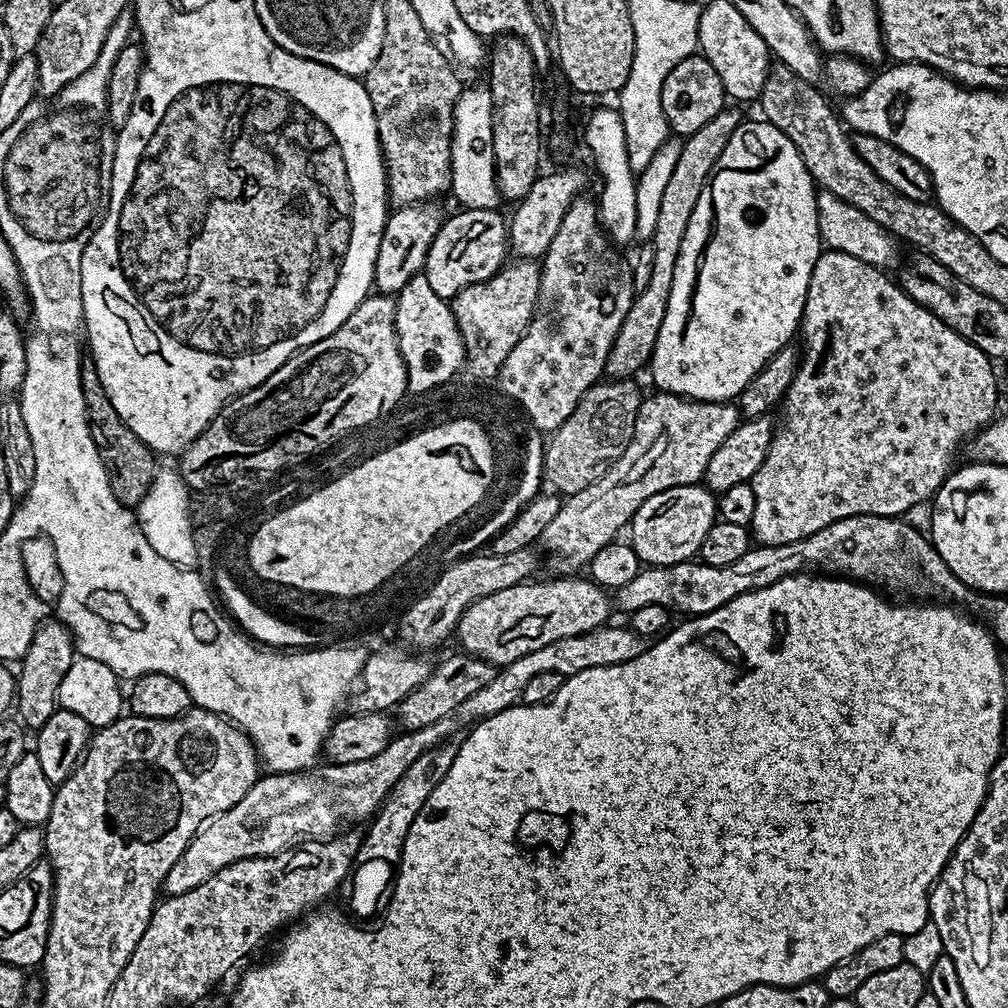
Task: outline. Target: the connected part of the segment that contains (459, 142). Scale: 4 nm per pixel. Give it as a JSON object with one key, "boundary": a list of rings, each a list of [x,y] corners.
{"boundary":[[[465,87],[460,93],[460,99],[456,102],[456,110],[454,113],[454,127],[452,129],[452,186],[451,195],[456,195],[456,200],[461,209],[465,208],[496,208],[498,202],[498,189],[496,187],[496,155],[494,154],[494,146],[492,145],[492,93],[487,87],[480,88]]]}

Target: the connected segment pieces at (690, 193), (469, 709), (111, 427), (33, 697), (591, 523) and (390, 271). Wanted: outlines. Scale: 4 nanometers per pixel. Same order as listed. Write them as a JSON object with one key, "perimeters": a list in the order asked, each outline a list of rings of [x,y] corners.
{"perimeters":[[[[726,106],[702,130],[687,137],[680,145],[678,163],[670,174],[666,191],[662,194],[662,202],[658,209],[658,222],[654,226],[654,234],[650,241],[653,248],[653,265],[650,282],[641,292],[635,293],[630,310],[626,310],[626,318],[622,318],[622,326],[618,326],[618,334],[614,338],[614,346],[610,346],[605,373],[612,378],[632,378],[640,367],[647,365],[652,359],[652,351],[658,342],[658,330],[662,330],[662,318],[666,318],[666,306],[670,302],[670,286],[674,286],[674,266],[678,258],[678,250],[682,250],[682,238],[686,238],[686,226],[690,223],[690,214],[694,214],[694,206],[698,206],[698,194],[702,194],[702,186],[710,178],[714,170],[714,162],[726,150],[726,142],[738,130],[742,123],[742,115],[736,106]]],[[[609,622],[603,628],[595,628],[586,634],[574,634],[570,638],[558,638],[550,646],[530,650],[522,658],[503,665],[497,671],[490,686],[470,694],[462,706],[452,715],[438,718],[430,726],[422,726],[405,731],[388,741],[388,745],[374,758],[366,762],[346,762],[345,764],[321,763],[304,769],[303,772],[273,772],[261,775],[256,785],[246,790],[242,802],[234,802],[230,810],[215,816],[203,828],[199,828],[194,838],[182,850],[182,858],[166,874],[162,888],[168,896],[184,894],[202,886],[206,878],[218,874],[226,866],[246,858],[273,856],[292,847],[301,838],[327,838],[339,833],[345,826],[356,826],[359,820],[367,821],[373,817],[384,799],[392,792],[394,785],[414,766],[420,754],[437,744],[445,743],[448,736],[459,724],[475,725],[502,710],[512,707],[520,700],[526,682],[537,674],[557,672],[565,678],[590,670],[594,666],[614,666],[638,658],[646,647],[645,637],[632,631],[631,627],[619,628]]],[[[85,362],[80,365],[80,377],[82,378],[82,398],[86,398],[86,422],[90,426],[90,438],[94,438],[94,446],[98,450],[98,458],[102,458],[102,466],[110,478],[110,490],[118,502],[126,507],[135,509],[150,490],[158,469],[157,453],[148,447],[130,426],[114,410],[114,402],[106,394],[102,382],[96,373],[96,365]]],[[[41,623],[37,628],[28,652],[19,661],[20,672],[18,670],[15,677],[14,712],[16,710],[19,723],[28,730],[39,730],[46,726],[50,714],[58,711],[58,686],[62,686],[62,678],[66,678],[66,670],[70,670],[74,659],[74,641],[67,623],[48,623]]],[[[657,391],[656,396],[644,398],[637,412],[638,421],[628,449],[618,457],[603,476],[586,490],[567,497],[558,514],[546,526],[542,545],[552,557],[548,564],[560,578],[576,574],[579,568],[587,569],[594,554],[602,546],[613,543],[620,531],[629,527],[632,515],[654,494],[674,486],[697,483],[706,470],[706,462],[714,450],[726,442],[742,417],[732,402],[715,404],[701,400],[686,400]]],[[[435,201],[403,205],[389,215],[379,243],[378,258],[375,259],[373,285],[381,295],[395,295],[410,278],[421,273],[430,243],[444,221],[437,206]]]]}

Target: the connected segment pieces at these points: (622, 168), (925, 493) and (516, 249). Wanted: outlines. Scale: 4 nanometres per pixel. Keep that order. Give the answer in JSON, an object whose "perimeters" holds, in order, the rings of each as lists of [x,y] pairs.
{"perimeters":[[[[615,107],[596,108],[588,116],[584,124],[584,144],[592,151],[592,160],[604,179],[604,185],[598,195],[598,211],[600,226],[608,239],[617,246],[625,246],[637,239],[636,223],[638,222],[638,198],[636,197],[637,177],[630,166],[630,158],[626,150],[626,130],[622,126],[622,118]]],[[[824,250],[824,251],[821,251],[821,254],[820,254],[820,257],[819,257],[819,258],[818,258],[818,259],[817,259],[817,260],[816,260],[816,261],[815,261],[815,262],[814,262],[814,270],[813,270],[813,271],[812,271],[812,273],[811,273],[811,274],[810,274],[810,282],[809,282],[809,283],[808,283],[808,293],[807,293],[807,294],[806,294],[806,302],[805,302],[805,303],[804,303],[804,314],[803,314],[803,317],[802,317],[802,336],[803,336],[803,332],[804,332],[804,352],[803,352],[803,348],[802,348],[802,355],[801,355],[801,356],[800,356],[800,357],[799,357],[799,360],[798,360],[798,363],[797,363],[797,365],[796,365],[796,373],[795,373],[795,374],[794,374],[794,382],[790,382],[790,386],[789,386],[789,387],[788,387],[788,393],[787,393],[787,394],[786,394],[786,395],[785,395],[785,396],[784,396],[784,399],[783,399],[783,401],[782,401],[782,409],[783,409],[783,408],[784,408],[784,417],[782,417],[782,418],[781,418],[781,420],[780,420],[780,424],[779,424],[779,420],[778,420],[778,427],[777,427],[777,428],[776,428],[776,429],[775,429],[775,431],[773,431],[773,433],[772,433],[772,441],[771,441],[771,442],[770,442],[770,450],[769,450],[769,451],[768,451],[768,453],[767,453],[767,454],[766,454],[766,458],[765,458],[765,459],[764,459],[764,461],[763,461],[763,462],[762,462],[762,466],[758,466],[758,474],[754,474],[754,475],[753,475],[753,476],[752,476],[752,479],[751,479],[751,481],[750,481],[750,483],[751,483],[751,486],[752,486],[752,489],[753,489],[753,490],[754,490],[754,518],[753,518],[753,519],[752,519],[752,523],[751,523],[751,525],[750,525],[750,532],[751,532],[751,535],[752,535],[752,536],[753,536],[753,537],[755,537],[755,539],[756,539],[756,536],[757,536],[757,538],[758,538],[758,539],[757,539],[757,541],[759,541],[759,543],[760,543],[760,544],[789,544],[789,543],[790,543],[790,542],[798,542],[798,541],[799,541],[799,540],[801,540],[801,539],[802,539],[802,538],[806,538],[806,537],[807,537],[807,536],[809,536],[809,535],[810,535],[810,534],[814,534],[814,533],[815,533],[815,532],[817,532],[817,531],[818,531],[818,530],[822,530],[822,529],[823,529],[823,528],[825,528],[825,527],[826,527],[826,526],[830,526],[830,525],[831,525],[831,524],[833,524],[833,523],[834,523],[834,522],[838,522],[838,521],[839,521],[839,520],[841,520],[841,519],[842,519],[842,518],[850,518],[850,517],[851,517],[851,516],[895,516],[895,517],[897,517],[897,518],[900,518],[900,517],[903,517],[903,516],[904,516],[904,515],[905,515],[905,514],[908,514],[908,513],[904,513],[904,512],[908,512],[908,511],[910,511],[910,510],[911,510],[911,508],[916,508],[916,507],[918,507],[918,506],[919,506],[919,504],[920,504],[920,503],[922,503],[922,502],[923,502],[923,500],[928,500],[928,501],[931,501],[931,500],[932,500],[932,499],[933,499],[933,497],[935,497],[935,495],[936,495],[936,492],[937,492],[937,490],[939,490],[939,489],[940,489],[940,487],[941,487],[941,486],[943,486],[943,485],[944,485],[944,479],[946,479],[946,477],[948,477],[948,473],[949,473],[949,471],[950,471],[950,469],[951,469],[951,468],[952,468],[952,467],[953,467],[953,464],[952,464],[952,455],[954,455],[954,454],[955,454],[955,452],[956,452],[956,447],[958,447],[958,446],[959,446],[959,444],[960,444],[960,443],[962,443],[962,442],[963,442],[963,440],[965,440],[965,442],[968,442],[968,441],[971,441],[971,440],[972,440],[972,439],[973,439],[973,437],[975,437],[975,436],[976,436],[976,434],[977,434],[977,433],[978,433],[978,432],[980,432],[980,430],[981,430],[981,429],[984,429],[984,428],[985,428],[985,427],[987,427],[987,426],[988,426],[988,425],[989,425],[989,424],[990,424],[990,423],[991,423],[991,422],[993,422],[993,420],[994,420],[994,417],[995,417],[995,416],[996,416],[996,415],[997,415],[997,413],[995,413],[995,412],[996,412],[996,372],[995,372],[995,370],[994,370],[994,369],[992,369],[992,366],[994,366],[994,364],[993,364],[993,361],[992,361],[992,360],[991,360],[991,359],[989,359],[989,357],[988,357],[988,356],[987,356],[987,354],[986,354],[986,353],[983,353],[983,352],[982,352],[982,350],[980,350],[980,349],[979,349],[979,348],[978,348],[978,346],[976,346],[976,345],[974,345],[974,344],[972,344],[972,343],[971,343],[971,342],[969,342],[969,340],[967,340],[967,339],[966,339],[966,338],[964,338],[964,337],[963,337],[963,336],[962,336],[962,334],[958,334],[958,333],[956,333],[956,332],[955,332],[955,331],[954,331],[954,330],[953,330],[953,329],[951,329],[951,328],[950,328],[950,326],[948,326],[948,325],[947,325],[947,324],[946,324],[946,322],[944,322],[944,321],[942,321],[942,320],[940,320],[940,319],[939,319],[939,318],[937,318],[937,317],[936,317],[936,316],[935,316],[935,315],[934,315],[934,314],[932,314],[932,313],[931,313],[931,312],[930,312],[930,310],[928,310],[928,309],[926,309],[926,308],[924,308],[924,307],[923,307],[923,306],[922,306],[922,305],[919,305],[919,304],[918,304],[918,302],[916,302],[916,301],[912,301],[912,300],[911,300],[911,298],[910,298],[910,297],[908,297],[908,296],[907,296],[907,294],[906,294],[906,293],[904,293],[904,291],[903,291],[903,289],[902,289],[902,288],[901,288],[901,287],[900,287],[900,285],[899,285],[899,283],[897,283],[897,281],[896,281],[896,280],[895,280],[895,279],[893,279],[893,277],[892,277],[892,280],[891,280],[891,278],[890,278],[890,277],[888,277],[888,276],[887,276],[887,274],[886,274],[886,273],[884,273],[884,272],[887,272],[887,271],[884,271],[884,270],[881,270],[881,269],[880,269],[880,268],[879,268],[879,267],[877,267],[877,265],[874,265],[874,264],[867,264],[867,263],[866,263],[866,262],[862,262],[862,258],[854,258],[854,254],[846,254],[846,253],[845,253],[845,252],[834,252],[834,251],[831,251],[831,250]]],[[[568,168],[554,174],[537,177],[534,186],[523,197],[508,222],[509,251],[517,259],[541,259],[558,232],[566,210],[585,188],[585,174],[578,168]]]]}

